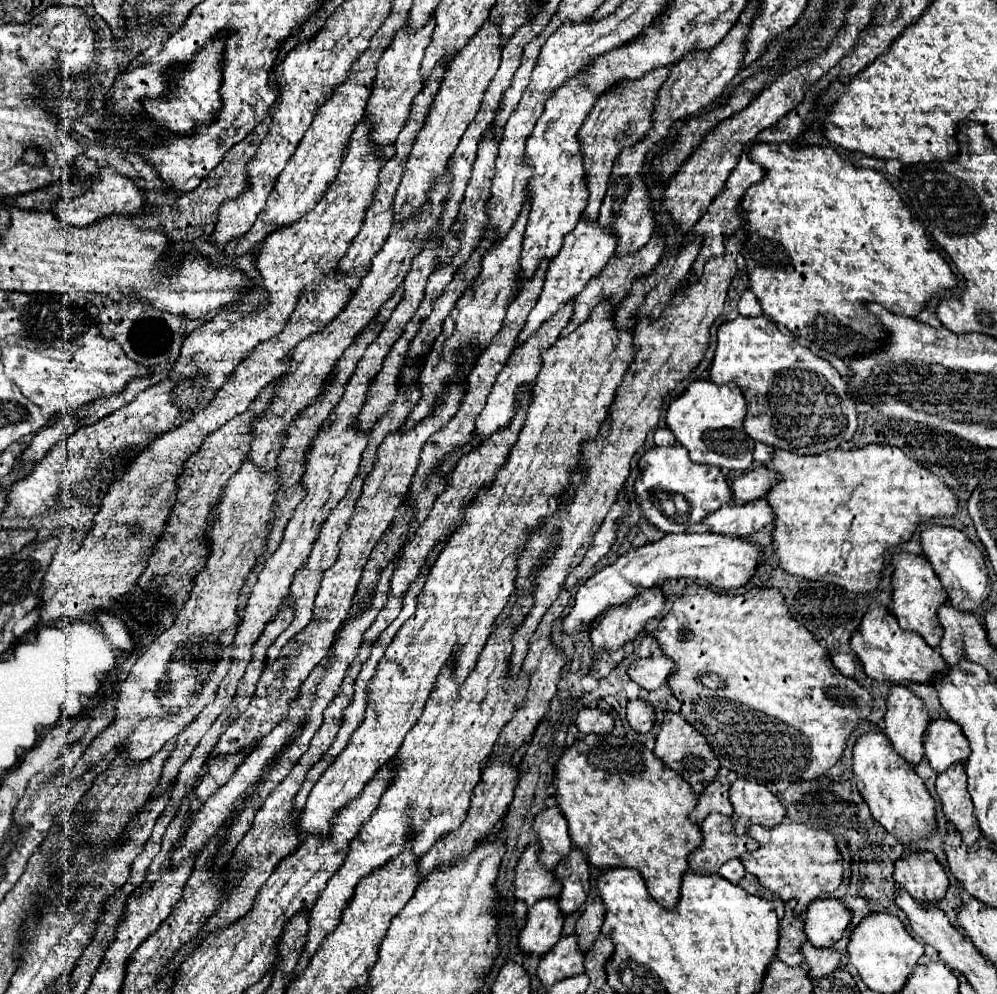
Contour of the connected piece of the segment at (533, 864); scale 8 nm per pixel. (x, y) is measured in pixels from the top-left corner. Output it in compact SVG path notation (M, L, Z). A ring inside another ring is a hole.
M533 841L519 859L515 869L515 897L523 899L529 907L545 897L557 897L561 893L561 883L555 879L553 871L543 871L537 855L539 843Z

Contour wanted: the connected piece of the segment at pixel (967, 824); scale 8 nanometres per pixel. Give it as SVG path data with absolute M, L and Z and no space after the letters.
M957 763L937 775L937 795L947 821L961 833L965 845L973 845L981 837L981 829L973 817L973 803L967 793L965 765Z

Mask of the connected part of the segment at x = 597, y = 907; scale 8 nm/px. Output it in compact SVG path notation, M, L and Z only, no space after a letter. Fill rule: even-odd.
M595 901L591 905L587 905L587 909L583 911L583 915L577 921L577 941L579 941L579 949L587 951L591 947L591 943L595 943L595 939L601 935L601 923L605 919L605 905L601 901Z

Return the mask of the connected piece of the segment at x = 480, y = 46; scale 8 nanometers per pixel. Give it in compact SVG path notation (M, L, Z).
M487 19L487 23L483 23L483 27L471 37L471 43L467 43L467 47L463 47L463 51L459 51L459 55L455 55L455 59L451 61L451 67L443 77L443 85L433 101L425 127L419 131L415 139L411 157L407 161L407 171L397 189L397 197L393 201L395 223L411 219L427 203L427 191L431 189L431 179L443 173L447 159L453 155L461 135L465 133L471 119L477 115L483 93L489 81L493 79L495 71L499 69L501 47L503 43L501 43L499 27L497 23L491 23Z

